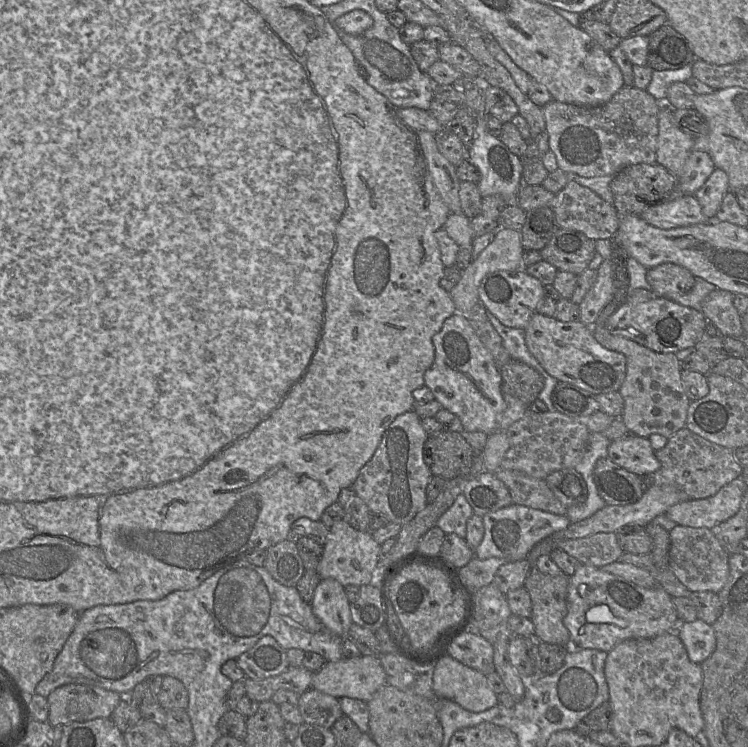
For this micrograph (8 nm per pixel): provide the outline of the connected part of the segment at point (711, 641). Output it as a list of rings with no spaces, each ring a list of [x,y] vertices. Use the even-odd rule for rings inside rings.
[[[700,619],[690,623],[680,623],[677,634],[693,663],[703,663],[716,649],[713,626]]]

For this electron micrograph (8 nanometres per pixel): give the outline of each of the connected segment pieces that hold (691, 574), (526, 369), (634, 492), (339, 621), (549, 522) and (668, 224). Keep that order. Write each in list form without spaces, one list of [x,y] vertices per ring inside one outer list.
[[[675,526],[670,532],[669,568],[690,592],[718,594],[729,577],[730,555],[708,528]]]
[[[515,359],[500,367],[500,373],[503,395],[509,394],[528,406],[544,387],[544,378],[538,371]]]
[[[609,457],[596,462],[593,479],[607,505],[633,504],[646,491],[646,479],[618,466]]]
[[[333,578],[321,579],[311,602],[315,616],[333,633],[347,637],[353,623],[344,586]]]
[[[514,503],[484,515],[483,523],[484,537],[475,550],[475,557],[481,560],[497,557],[507,562],[526,559],[537,544],[572,524],[566,515],[557,515]]]
[[[673,195],[648,207],[640,217],[660,229],[685,227],[709,221],[695,195]]]

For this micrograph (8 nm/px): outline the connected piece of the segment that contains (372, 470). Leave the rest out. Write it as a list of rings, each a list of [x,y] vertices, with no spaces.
[[[411,410],[395,418],[384,432],[370,461],[361,469],[353,488],[371,512],[385,515],[390,522],[404,525],[427,504],[426,488],[432,473],[424,460],[428,433],[420,417]]]

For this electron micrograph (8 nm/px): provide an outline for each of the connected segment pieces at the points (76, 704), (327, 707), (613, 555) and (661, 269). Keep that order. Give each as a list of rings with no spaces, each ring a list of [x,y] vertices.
[[[68,684],[53,690],[47,697],[48,723],[52,727],[109,718],[123,696],[100,687]]]
[[[316,689],[300,694],[298,708],[305,723],[328,729],[344,715],[339,699]]]
[[[596,533],[584,538],[558,540],[556,548],[575,557],[581,564],[601,568],[619,560],[624,553],[615,533]]]
[[[669,262],[648,269],[646,278],[654,296],[673,301],[688,293],[695,284],[695,276],[687,268]]]

